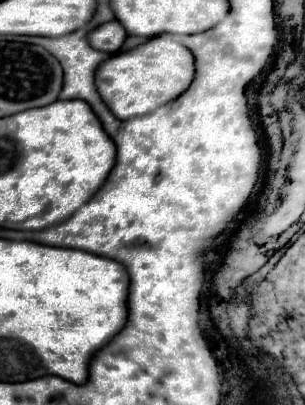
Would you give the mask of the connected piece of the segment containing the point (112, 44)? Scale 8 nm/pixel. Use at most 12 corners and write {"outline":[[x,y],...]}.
{"outline":[[118,21],[88,33],[88,43],[102,53],[116,53],[126,39]]}

